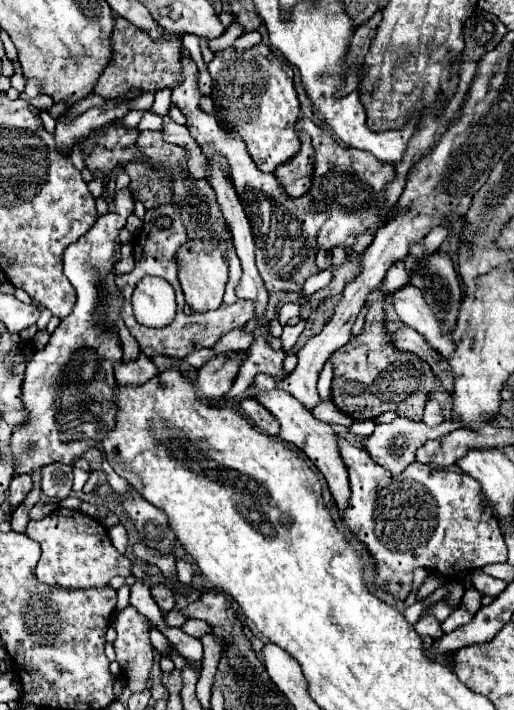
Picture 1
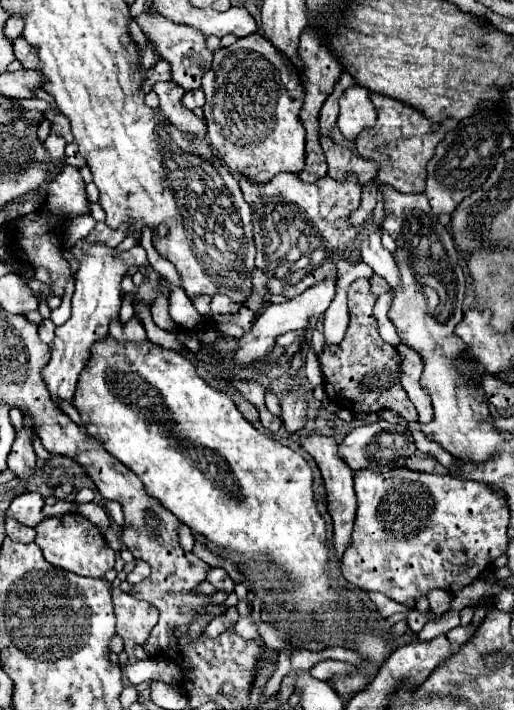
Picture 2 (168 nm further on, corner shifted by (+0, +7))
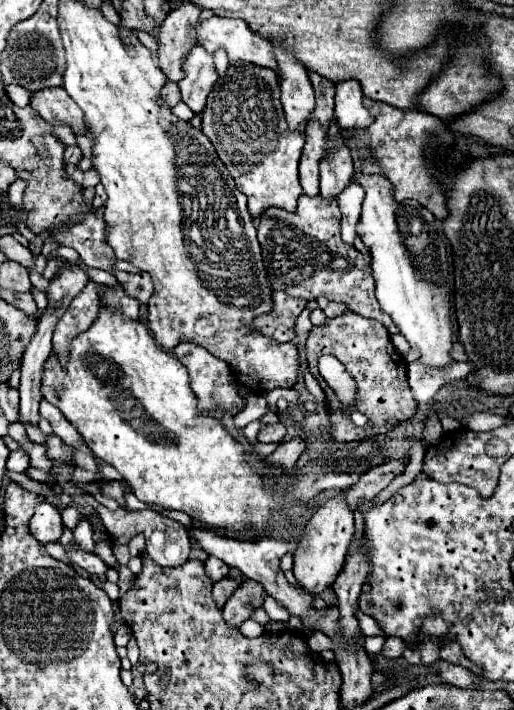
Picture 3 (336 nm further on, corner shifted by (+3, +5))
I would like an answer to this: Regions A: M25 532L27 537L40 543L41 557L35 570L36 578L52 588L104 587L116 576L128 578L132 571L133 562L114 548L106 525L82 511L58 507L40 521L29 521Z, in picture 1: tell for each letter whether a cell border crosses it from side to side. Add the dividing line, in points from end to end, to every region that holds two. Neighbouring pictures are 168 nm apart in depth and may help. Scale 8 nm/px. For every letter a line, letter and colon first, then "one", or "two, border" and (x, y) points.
A: one

